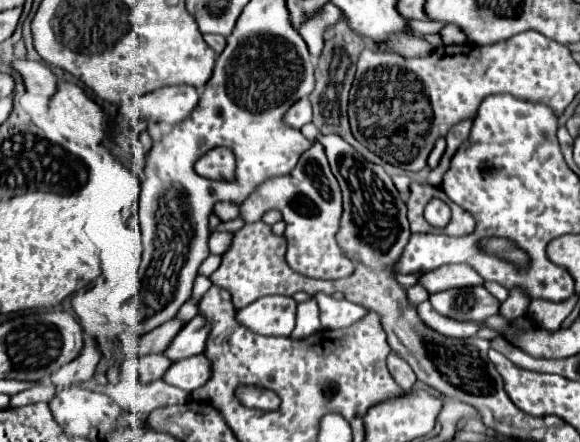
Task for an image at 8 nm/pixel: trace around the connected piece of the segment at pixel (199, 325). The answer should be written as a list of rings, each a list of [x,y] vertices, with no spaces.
[[[196,316],[188,324],[182,326],[182,330],[174,336],[170,346],[162,354],[166,354],[166,358],[170,358],[172,362],[196,356],[196,354],[204,352],[208,332],[210,332],[208,320],[202,316]]]

